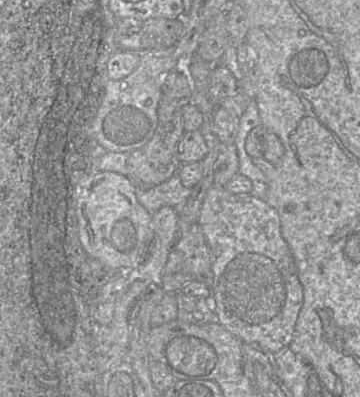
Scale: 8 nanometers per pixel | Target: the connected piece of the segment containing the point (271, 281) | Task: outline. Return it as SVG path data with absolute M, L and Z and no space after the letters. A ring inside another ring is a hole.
M212 184L201 205L198 224L211 251L214 274L211 301L216 320L242 342L258 343L272 353L289 346L303 304L303 287L292 253L282 237L278 212L265 198L234 194L225 186Z

